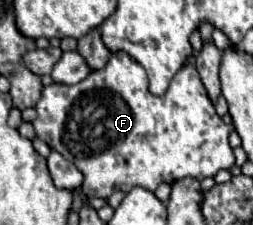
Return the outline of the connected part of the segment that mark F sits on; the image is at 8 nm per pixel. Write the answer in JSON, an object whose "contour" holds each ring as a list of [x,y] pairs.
{"contour":[[[122,51],[114,53],[104,69],[92,71],[76,85],[52,83],[50,87],[44,87],[36,111],[38,117],[32,121],[36,135],[48,143],[52,151],[58,151],[80,169],[84,175],[82,193],[88,199],[108,199],[116,189],[128,193],[132,187],[154,191],[160,183],[174,183],[184,177],[202,181],[214,177],[220,169],[230,169],[234,165],[234,153],[228,143],[228,135],[234,127],[218,117],[194,67],[194,57],[190,57],[190,65],[174,75],[168,91],[158,97],[148,91],[146,71],[130,55]]]}

